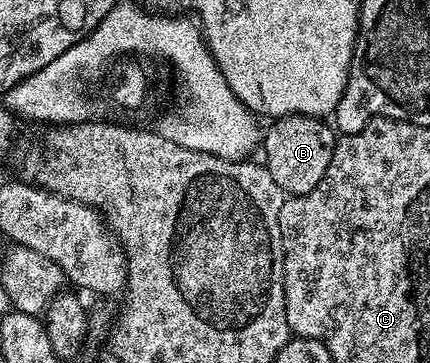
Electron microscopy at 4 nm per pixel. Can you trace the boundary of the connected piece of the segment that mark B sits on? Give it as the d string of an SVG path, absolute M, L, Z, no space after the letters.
M278 116L270 124L273 125L263 132L263 163L271 178L275 178L289 196L302 196L315 190L327 174L327 166L337 149L338 133L330 125L329 129L324 119L316 116Z

